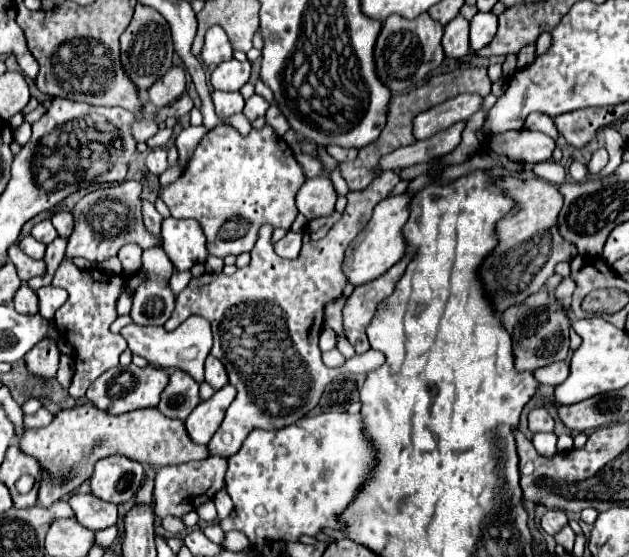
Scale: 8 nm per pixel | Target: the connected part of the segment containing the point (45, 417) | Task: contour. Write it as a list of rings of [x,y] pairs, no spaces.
[[[40,409],[36,411],[34,415],[24,415],[24,427],[26,429],[32,429],[32,427],[46,427],[50,425],[50,421],[54,419],[54,415],[48,411],[48,409]]]

